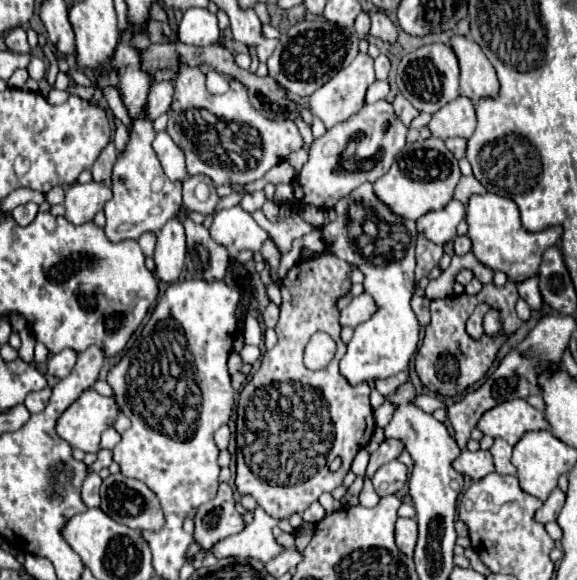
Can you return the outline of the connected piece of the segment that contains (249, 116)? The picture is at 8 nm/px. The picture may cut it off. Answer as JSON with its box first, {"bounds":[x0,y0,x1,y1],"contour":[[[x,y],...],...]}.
{"bounds":[166,61,304,187],"contour":[[[180,61],[180,67],[178,67],[172,83],[174,83],[174,97],[172,97],[172,105],[168,109],[170,121],[168,121],[166,131],[174,139],[174,143],[184,151],[188,175],[202,173],[202,175],[210,177],[216,187],[218,185],[246,185],[256,179],[262,179],[274,165],[282,163],[292,151],[298,151],[300,147],[304,147],[304,139],[302,139],[296,123],[291,119],[278,121],[264,119],[258,111],[252,109],[246,87],[236,79],[230,79],[228,93],[212,95],[212,93],[208,93],[206,85],[204,85],[204,75],[198,71],[198,67],[188,67]]]}

